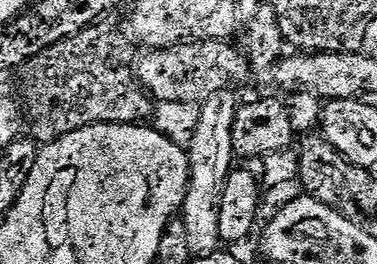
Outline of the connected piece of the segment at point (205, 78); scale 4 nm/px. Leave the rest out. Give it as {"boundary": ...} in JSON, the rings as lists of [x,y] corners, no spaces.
{"boundary":[[[218,38],[206,40],[188,40],[180,42],[177,46],[166,46],[163,50],[153,50],[143,55],[137,62],[137,77],[140,86],[156,103],[161,102],[207,102],[209,96],[213,96],[222,90],[230,90],[238,87],[238,82],[247,82],[249,78],[247,55],[242,49],[234,50],[232,43]]]}

